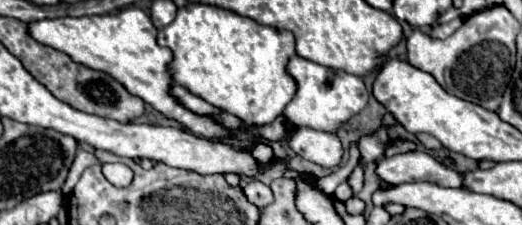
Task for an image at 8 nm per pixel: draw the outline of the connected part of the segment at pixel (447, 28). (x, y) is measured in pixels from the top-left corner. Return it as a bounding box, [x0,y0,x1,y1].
[431,17,465,39]

